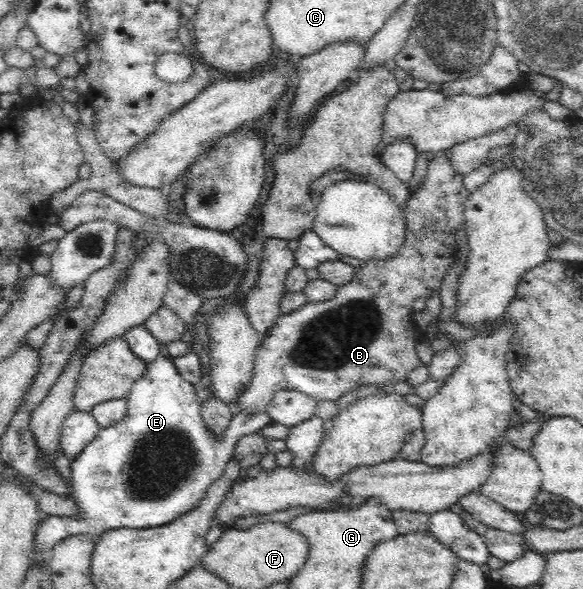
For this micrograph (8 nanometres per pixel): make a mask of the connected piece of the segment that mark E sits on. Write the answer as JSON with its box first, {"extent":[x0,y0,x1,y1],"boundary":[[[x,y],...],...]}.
{"extent":[34,356,272,553],"boundary":[[[163,356],[157,357],[158,358],[152,364],[147,365],[145,375],[133,384],[131,392],[126,398],[128,410],[125,413],[125,416],[119,420],[119,422],[101,429],[95,440],[93,440],[79,456],[75,456],[72,460],[70,468],[70,486],[72,487],[72,499],[75,501],[76,506],[78,506],[78,513],[72,517],[48,516],[43,522],[40,522],[34,538],[34,550],[36,552],[49,553],[60,540],[71,535],[83,535],[87,534],[87,532],[89,532],[89,534],[102,535],[104,532],[117,530],[117,528],[127,527],[139,530],[160,527],[164,524],[172,523],[173,520],[179,518],[179,516],[193,510],[210,490],[213,481],[221,478],[221,474],[223,474],[227,462],[233,457],[232,453],[235,450],[235,446],[237,446],[237,442],[239,442],[239,438],[252,433],[257,433],[259,430],[262,430],[262,428],[272,423],[272,419],[267,412],[246,414],[246,412],[239,411],[236,414],[233,413],[229,426],[225,428],[223,436],[221,436],[221,438],[216,438],[216,436],[210,432],[210,429],[207,428],[207,425],[205,425],[205,421],[203,421],[203,417],[201,416],[200,403],[197,399],[197,394],[195,393],[197,387],[181,379],[180,374],[177,373],[177,369],[175,369],[175,365],[173,365],[173,358]]]}

